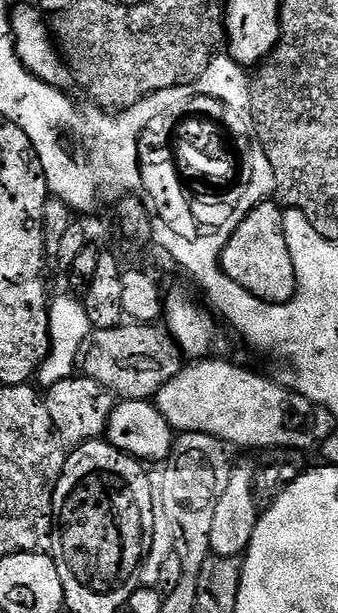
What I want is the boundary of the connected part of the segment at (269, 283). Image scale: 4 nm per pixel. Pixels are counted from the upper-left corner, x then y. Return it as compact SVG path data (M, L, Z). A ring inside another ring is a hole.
M271 198L256 206L243 219L241 226L237 226L237 230L233 230L221 261L223 273L229 278L233 278L233 282L237 282L237 286L245 286L245 290L249 290L249 294L270 304L289 303L297 286L293 260L290 258L289 245L283 233L283 214L284 209Z

